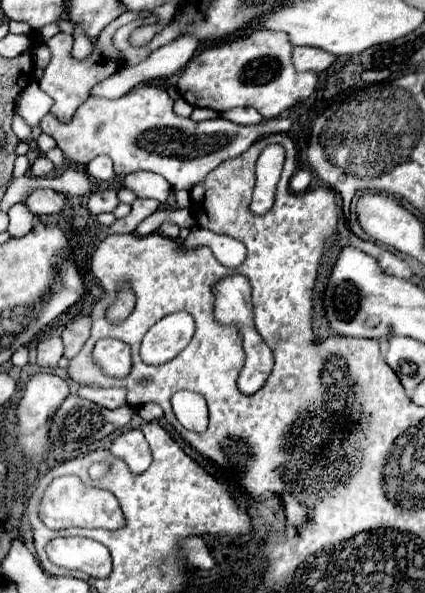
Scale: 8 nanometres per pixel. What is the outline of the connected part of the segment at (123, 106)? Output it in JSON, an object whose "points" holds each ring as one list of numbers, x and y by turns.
{"points":[[142,85,118,99,90,97,78,107,76,115,68,123,62,123,48,113,40,121,40,129,54,137,68,161,76,165,88,165,94,157,108,155,114,161,114,171,120,175,138,171,132,167,142,167,142,171,152,171,166,177,174,189,190,191,222,161,242,155,264,135,286,133,292,125,290,119,282,117,268,119,258,125,236,125,220,117,194,123,192,119,174,115,172,103,174,101,164,89]]}

